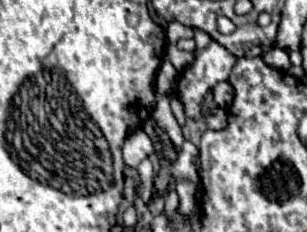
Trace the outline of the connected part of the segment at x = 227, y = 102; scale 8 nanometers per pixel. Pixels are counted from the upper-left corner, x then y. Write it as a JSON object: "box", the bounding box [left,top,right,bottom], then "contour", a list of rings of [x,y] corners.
{"box":[213,83,233,109],"contour":[[[219,83],[215,89],[213,89],[213,97],[217,101],[217,105],[221,109],[229,109],[231,107],[231,101],[233,101],[233,87],[229,83]]]}

